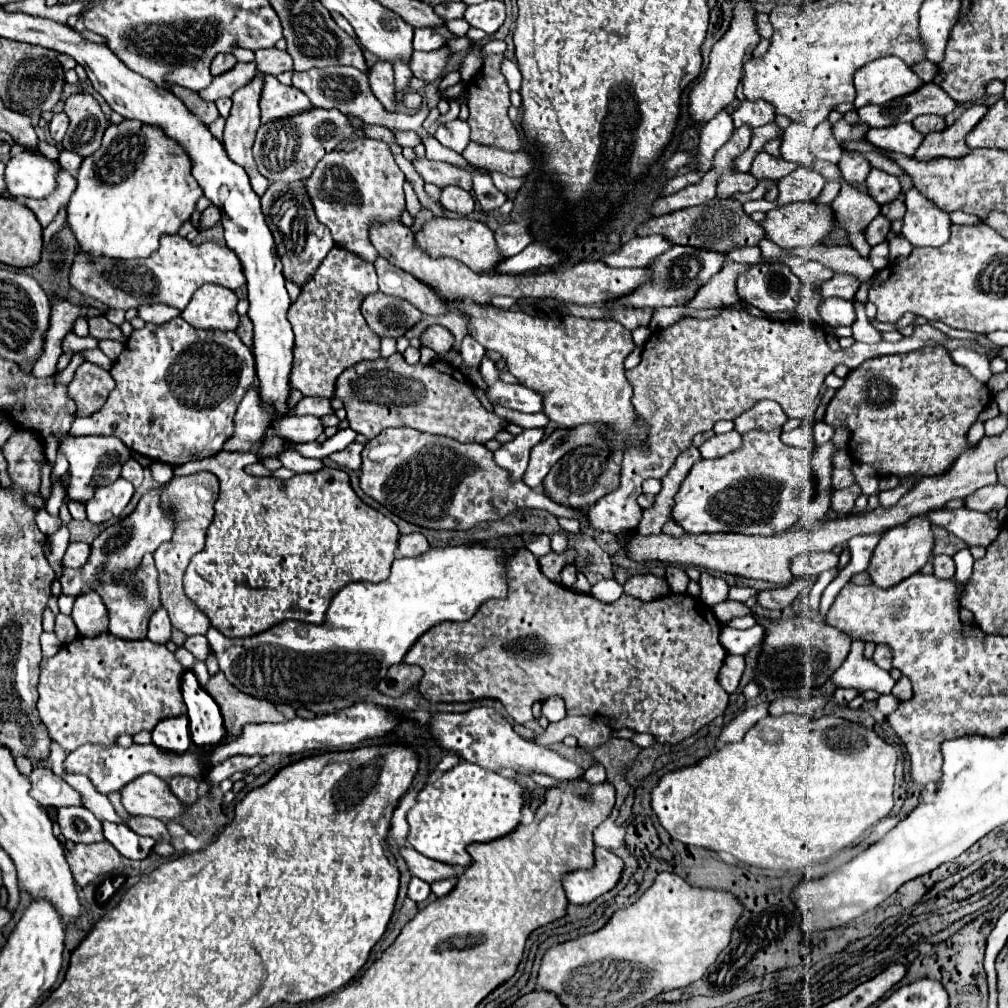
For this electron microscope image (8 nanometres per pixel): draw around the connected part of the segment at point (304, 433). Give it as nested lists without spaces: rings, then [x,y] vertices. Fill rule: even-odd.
[[[281,416],[277,420],[277,436],[285,436],[295,444],[317,440],[323,432],[323,424],[317,416]]]

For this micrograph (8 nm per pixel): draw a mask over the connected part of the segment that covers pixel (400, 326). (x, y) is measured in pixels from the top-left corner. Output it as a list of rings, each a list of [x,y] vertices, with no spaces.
[[[383,292],[369,294],[361,304],[361,312],[369,328],[381,338],[399,338],[423,318],[423,314],[413,304]]]

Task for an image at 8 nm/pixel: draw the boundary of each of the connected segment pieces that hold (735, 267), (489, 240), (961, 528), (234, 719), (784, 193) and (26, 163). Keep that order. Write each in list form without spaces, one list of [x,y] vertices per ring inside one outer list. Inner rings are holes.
[[[727,258],[723,270],[717,276],[713,276],[705,286],[699,288],[699,292],[689,302],[689,306],[693,306],[693,308],[725,308],[725,306],[737,304],[739,296],[735,294],[735,280],[749,266],[751,264],[739,264],[739,262],[733,262]]]
[[[433,216],[421,226],[421,230],[415,232],[415,248],[421,248],[425,254],[433,258],[455,258],[465,266],[473,268],[475,272],[491,270],[501,260],[501,254],[497,252],[497,246],[495,246],[493,230],[487,224],[471,218]]]
[[[967,508],[959,510],[933,510],[927,514],[931,524],[943,526],[961,538],[967,546],[983,546],[987,548],[999,532],[999,522],[989,518],[987,514],[979,514]]]
[[[217,672],[215,676],[211,676],[205,688],[221,708],[227,734],[239,734],[241,726],[247,722],[259,724],[259,722],[285,720],[271,702],[239,692],[233,684],[225,680],[223,672]]]
[[[797,168],[795,172],[791,172],[789,176],[781,178],[778,181],[778,197],[774,202],[767,202],[767,200],[755,200],[755,202],[745,202],[743,210],[747,214],[753,212],[769,212],[771,208],[777,208],[791,202],[809,202],[815,200],[821,192],[825,184],[825,178],[821,174],[817,174],[815,170],[809,168]]]
[[[41,152],[17,154],[7,162],[7,192],[13,198],[45,198],[55,192],[61,164]]]

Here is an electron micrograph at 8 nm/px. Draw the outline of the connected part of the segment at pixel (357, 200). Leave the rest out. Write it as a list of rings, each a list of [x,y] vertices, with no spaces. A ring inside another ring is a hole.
[[[353,138],[341,150],[333,150],[319,160],[317,168],[307,178],[307,192],[315,206],[317,220],[331,230],[337,246],[373,262],[377,258],[377,250],[369,242],[369,222],[391,218],[399,220],[405,208],[403,184],[405,174],[395,164],[385,142]]]

